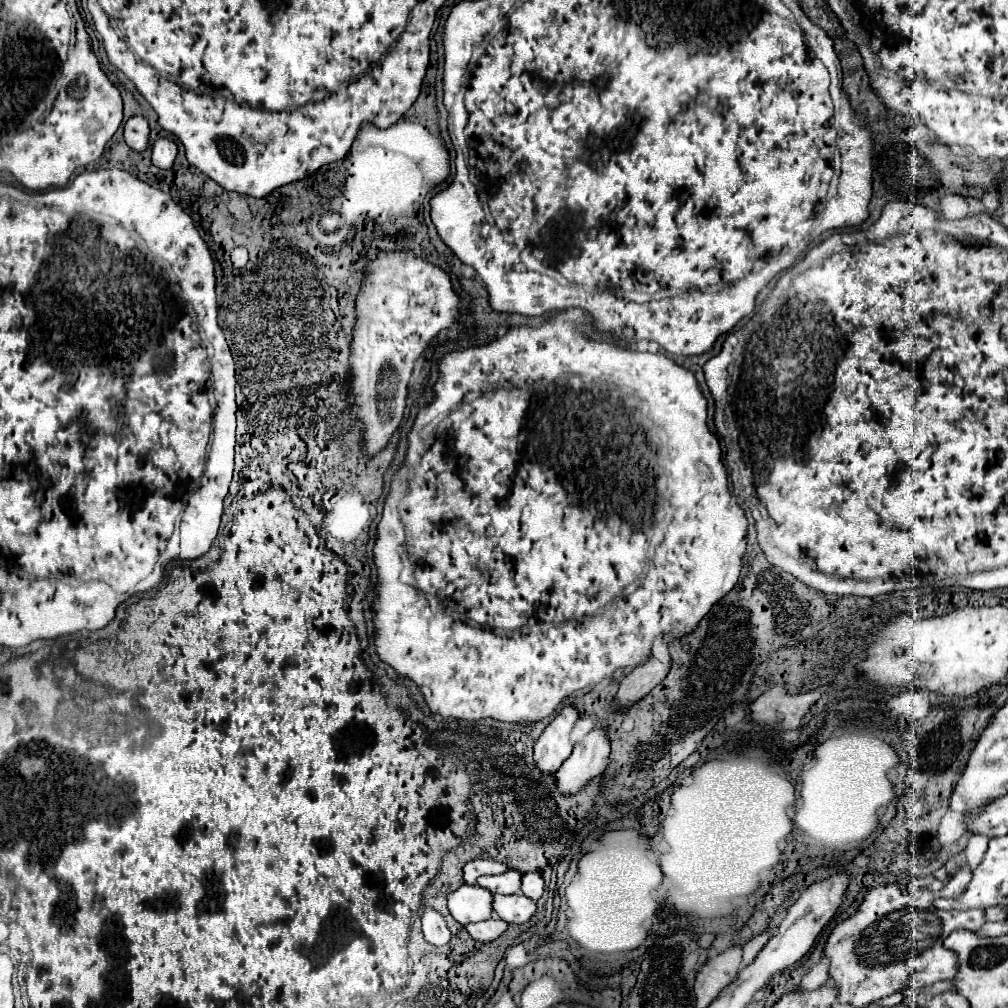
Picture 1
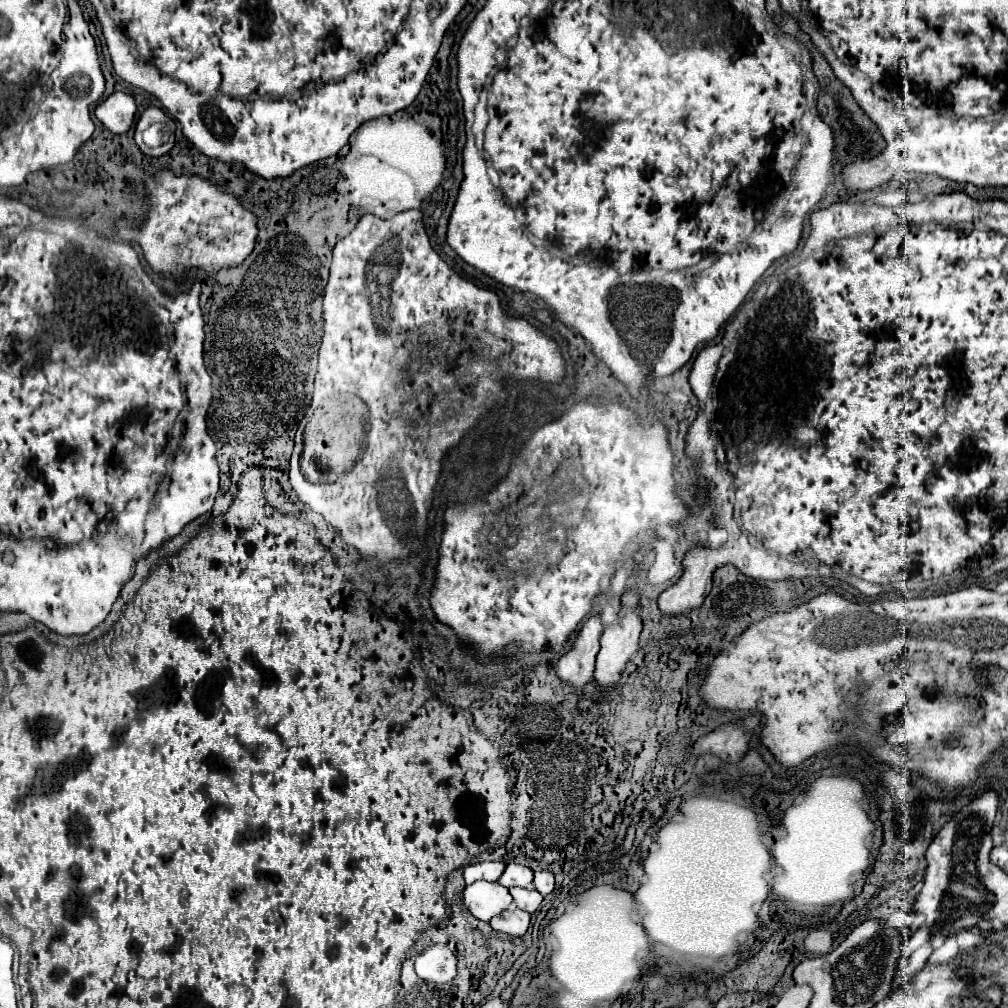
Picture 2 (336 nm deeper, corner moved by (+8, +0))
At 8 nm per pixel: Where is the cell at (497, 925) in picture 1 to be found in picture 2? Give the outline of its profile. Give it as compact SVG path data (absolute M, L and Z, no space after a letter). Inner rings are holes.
M512 906L512 908L500 912L498 916L494 916L490 920L490 926L496 932L504 932L510 936L524 936L528 926L530 926L530 914Z

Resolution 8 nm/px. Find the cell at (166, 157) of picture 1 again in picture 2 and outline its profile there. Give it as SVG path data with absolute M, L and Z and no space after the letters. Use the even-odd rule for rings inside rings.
M148 106L136 124L134 140L146 156L162 156L174 146L176 124L160 108Z

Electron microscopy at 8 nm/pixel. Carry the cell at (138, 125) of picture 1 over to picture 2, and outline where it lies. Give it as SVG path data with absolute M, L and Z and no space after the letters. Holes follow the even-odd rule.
M114 92L96 106L94 114L112 134L124 134L130 130L134 122L136 102L130 94Z

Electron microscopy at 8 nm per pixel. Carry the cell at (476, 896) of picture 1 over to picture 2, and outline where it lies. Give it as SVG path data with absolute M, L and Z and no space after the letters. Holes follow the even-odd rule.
M476 882L464 890L466 908L480 920L488 922L512 904L512 896L506 886L496 882Z

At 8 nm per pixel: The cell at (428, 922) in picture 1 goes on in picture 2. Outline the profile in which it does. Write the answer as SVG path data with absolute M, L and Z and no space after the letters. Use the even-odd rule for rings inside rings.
M434 944L426 948L416 960L416 974L422 980L448 984L456 976L456 956L446 946Z

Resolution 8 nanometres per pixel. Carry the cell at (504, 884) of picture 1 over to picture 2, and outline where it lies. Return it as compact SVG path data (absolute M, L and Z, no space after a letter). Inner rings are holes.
M508 864L504 874L500 876L498 884L510 888L510 886L520 886L520 888L530 888L534 880L534 872L522 864Z

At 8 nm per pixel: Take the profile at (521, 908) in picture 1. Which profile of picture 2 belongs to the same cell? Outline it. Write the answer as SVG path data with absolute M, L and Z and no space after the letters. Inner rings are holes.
M510 888L510 892L512 892L516 906L524 908L530 914L534 914L538 910L540 902L544 900L544 896L536 888Z

